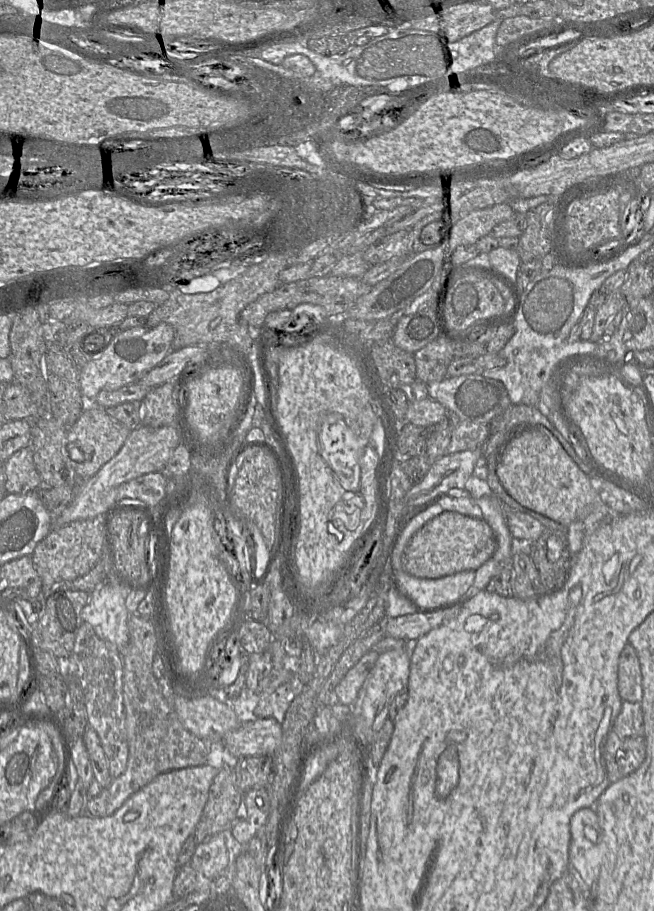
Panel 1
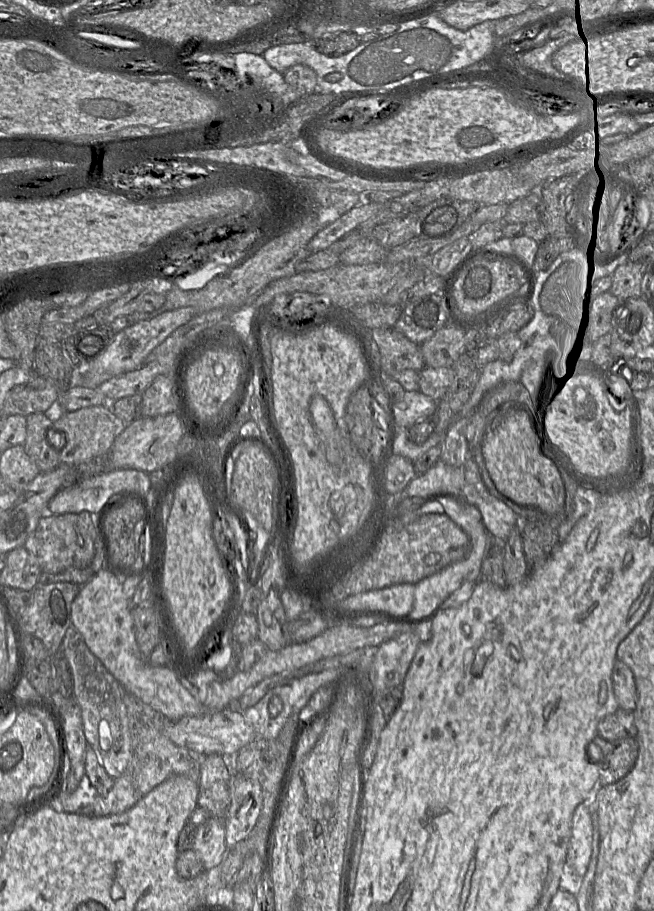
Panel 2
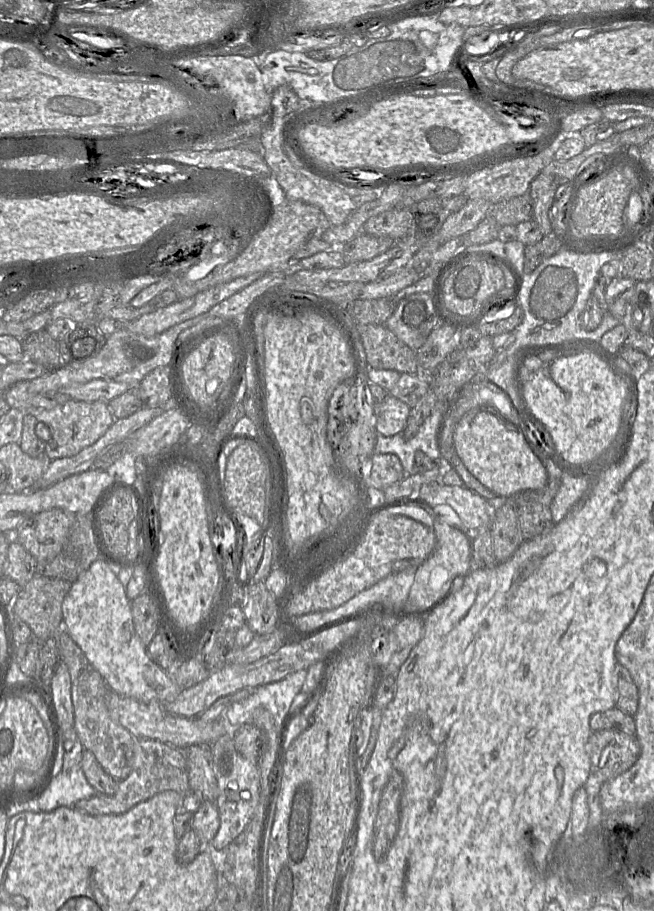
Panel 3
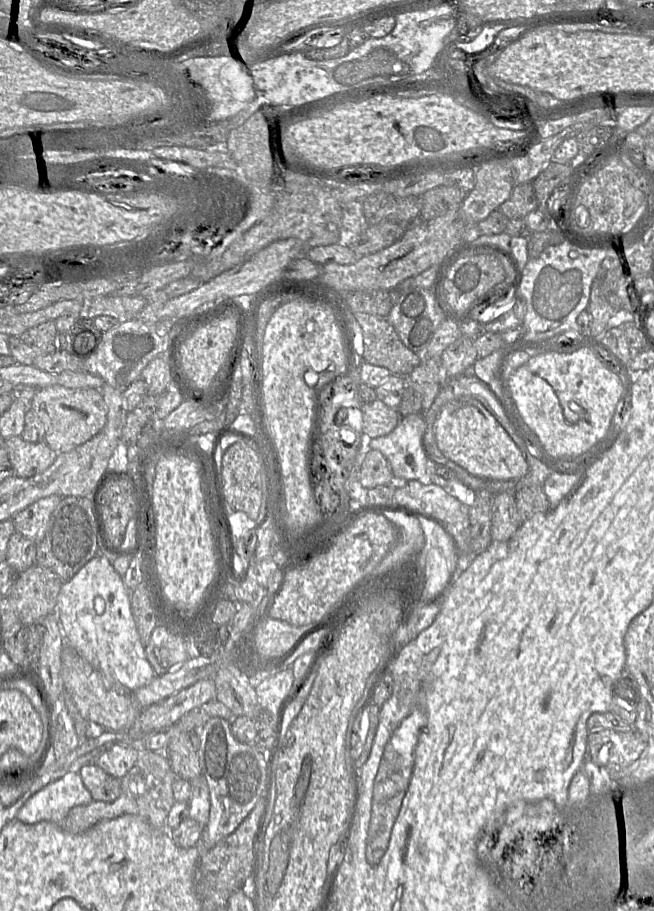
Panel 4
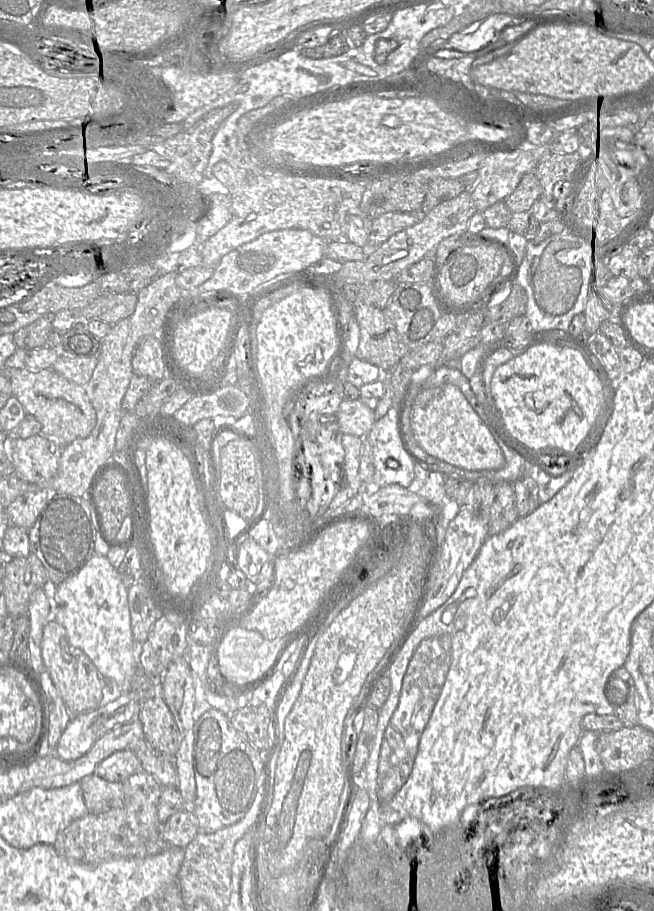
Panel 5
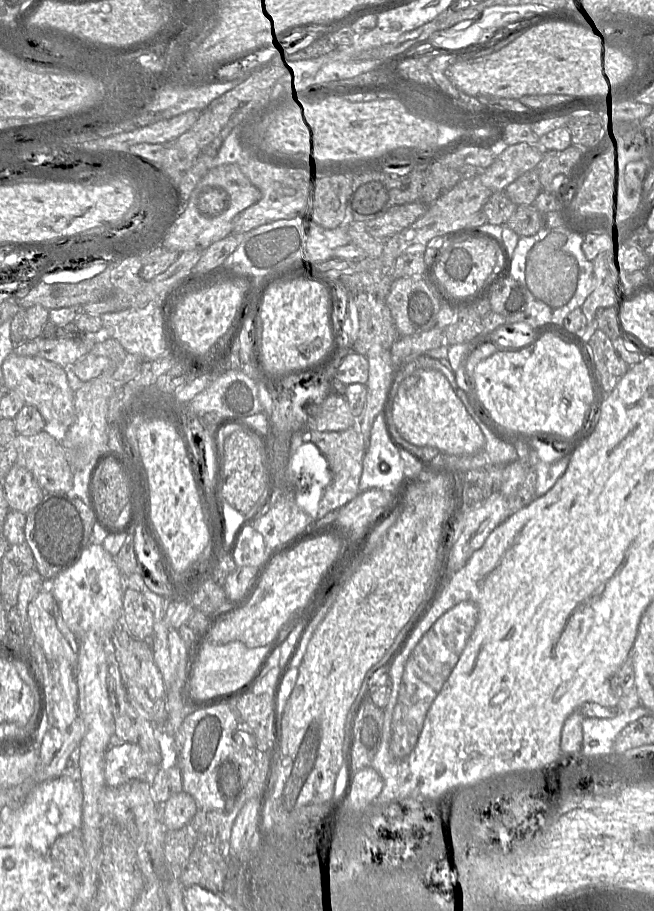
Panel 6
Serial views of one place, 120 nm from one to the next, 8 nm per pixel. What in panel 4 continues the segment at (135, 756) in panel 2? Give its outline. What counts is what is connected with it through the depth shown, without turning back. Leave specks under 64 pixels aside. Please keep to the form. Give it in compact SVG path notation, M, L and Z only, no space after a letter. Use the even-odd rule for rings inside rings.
M139 752L136 763L122 779L107 774L96 764L84 765L79 775L91 793L93 801L87 805L76 806L69 811L62 824L67 832L81 833L100 821L127 814L145 818L156 829L168 829L167 817L176 802L172 785L177 775L165 753Z

